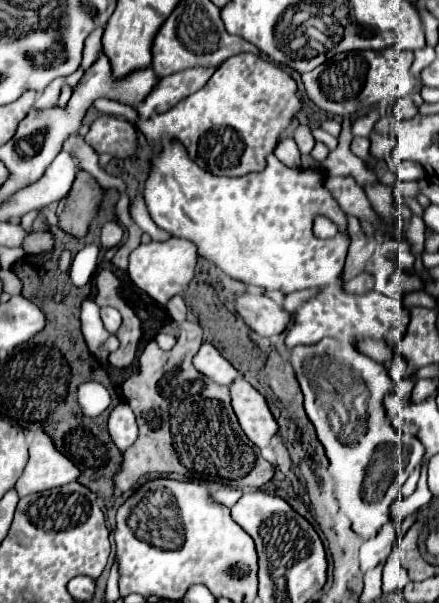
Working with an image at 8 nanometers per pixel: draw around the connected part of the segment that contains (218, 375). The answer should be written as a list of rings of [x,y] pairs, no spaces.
[[[203,343],[199,347],[197,355],[193,357],[193,365],[199,373],[211,377],[211,381],[219,385],[231,385],[239,377],[239,371],[225,357],[221,357],[211,343]]]

